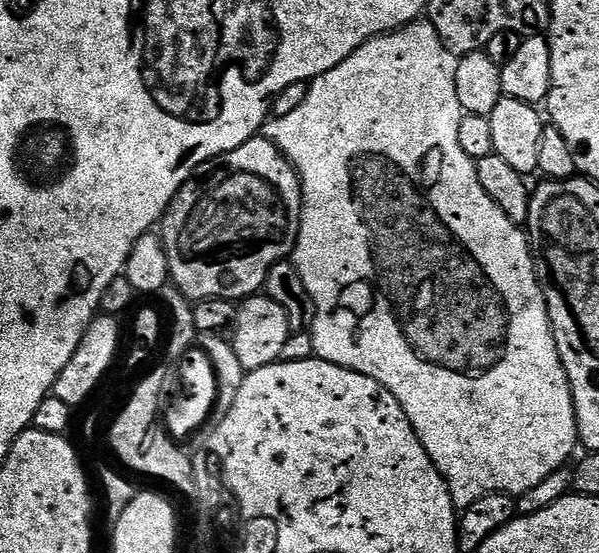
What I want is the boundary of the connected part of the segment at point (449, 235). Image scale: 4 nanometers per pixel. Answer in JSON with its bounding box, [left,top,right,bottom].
[263,23,578,495]

